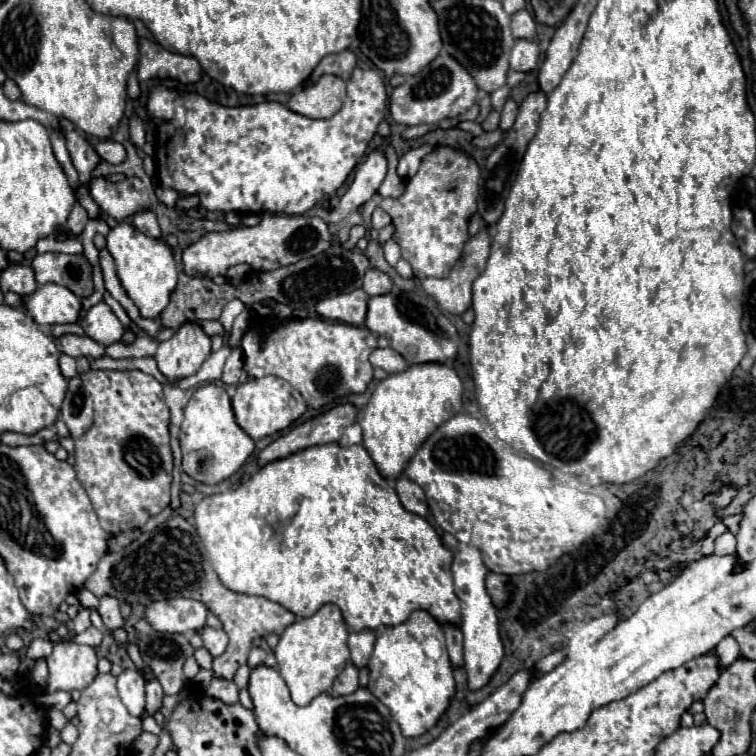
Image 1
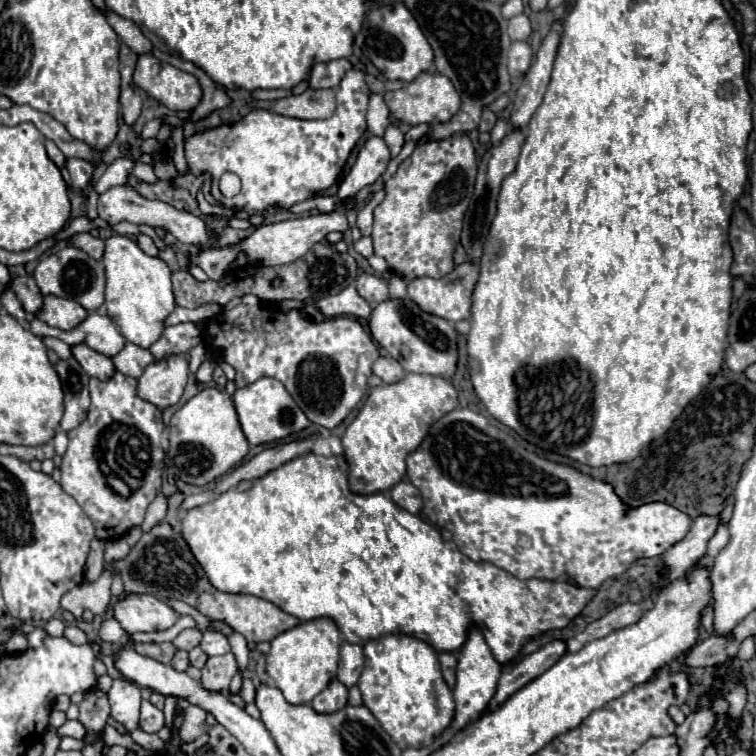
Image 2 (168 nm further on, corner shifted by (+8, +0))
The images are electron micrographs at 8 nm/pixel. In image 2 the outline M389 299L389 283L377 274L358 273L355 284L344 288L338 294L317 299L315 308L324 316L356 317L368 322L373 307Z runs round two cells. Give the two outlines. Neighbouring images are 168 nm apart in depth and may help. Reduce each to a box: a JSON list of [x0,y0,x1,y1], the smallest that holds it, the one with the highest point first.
[[354,273,389,307],[314,284,373,323]]

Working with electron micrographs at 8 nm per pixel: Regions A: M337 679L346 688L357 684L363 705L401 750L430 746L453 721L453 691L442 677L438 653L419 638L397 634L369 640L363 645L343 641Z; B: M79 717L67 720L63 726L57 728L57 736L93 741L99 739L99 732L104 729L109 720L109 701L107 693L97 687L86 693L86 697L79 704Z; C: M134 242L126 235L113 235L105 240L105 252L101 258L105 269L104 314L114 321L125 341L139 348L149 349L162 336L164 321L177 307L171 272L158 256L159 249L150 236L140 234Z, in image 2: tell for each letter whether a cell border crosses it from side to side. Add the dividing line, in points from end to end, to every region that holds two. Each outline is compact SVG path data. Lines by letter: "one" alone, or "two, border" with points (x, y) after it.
A: two, border (363, 645), (363, 666), (357, 683)
B: two, border (76, 719), (87, 730), (84, 739)
C: two, border (137, 242), (137, 245), (145, 253), (157, 256)

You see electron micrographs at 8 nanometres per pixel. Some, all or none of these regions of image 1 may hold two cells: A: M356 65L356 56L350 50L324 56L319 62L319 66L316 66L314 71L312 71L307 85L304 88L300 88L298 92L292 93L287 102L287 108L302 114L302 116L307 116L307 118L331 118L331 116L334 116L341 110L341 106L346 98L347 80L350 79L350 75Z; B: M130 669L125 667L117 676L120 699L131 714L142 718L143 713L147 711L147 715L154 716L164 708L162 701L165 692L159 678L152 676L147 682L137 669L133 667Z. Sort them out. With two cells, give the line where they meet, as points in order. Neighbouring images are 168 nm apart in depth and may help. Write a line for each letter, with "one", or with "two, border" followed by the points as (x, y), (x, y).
A: two, border (346, 81), (334, 73), (324, 73), (307, 85)
B: two, border (145, 681), (144, 696), (145, 710)

